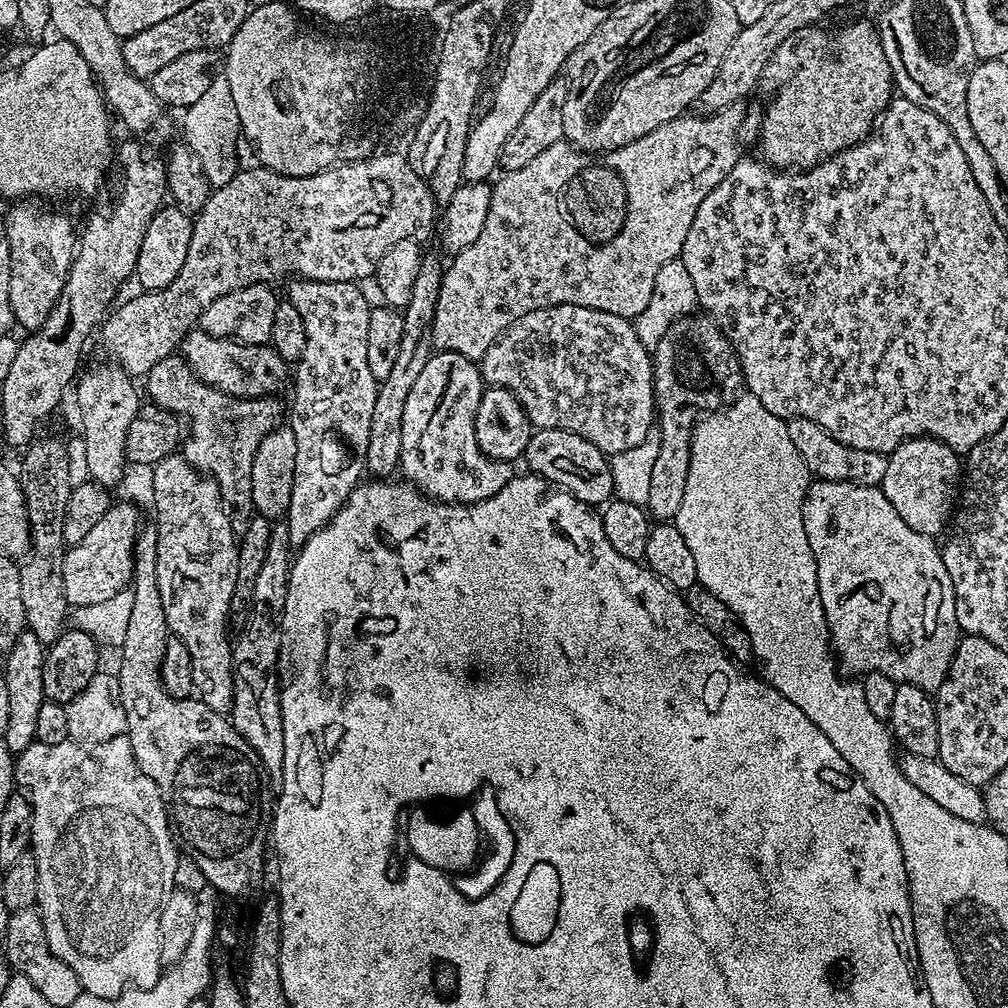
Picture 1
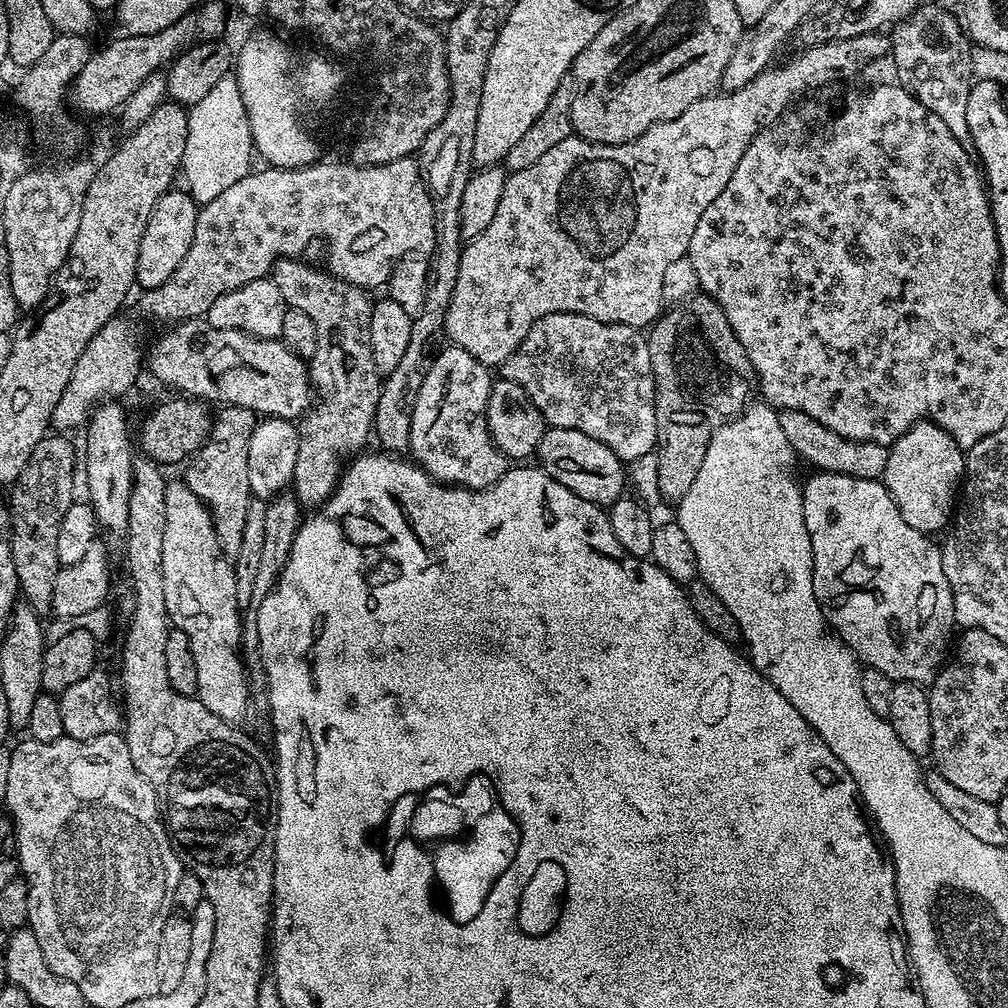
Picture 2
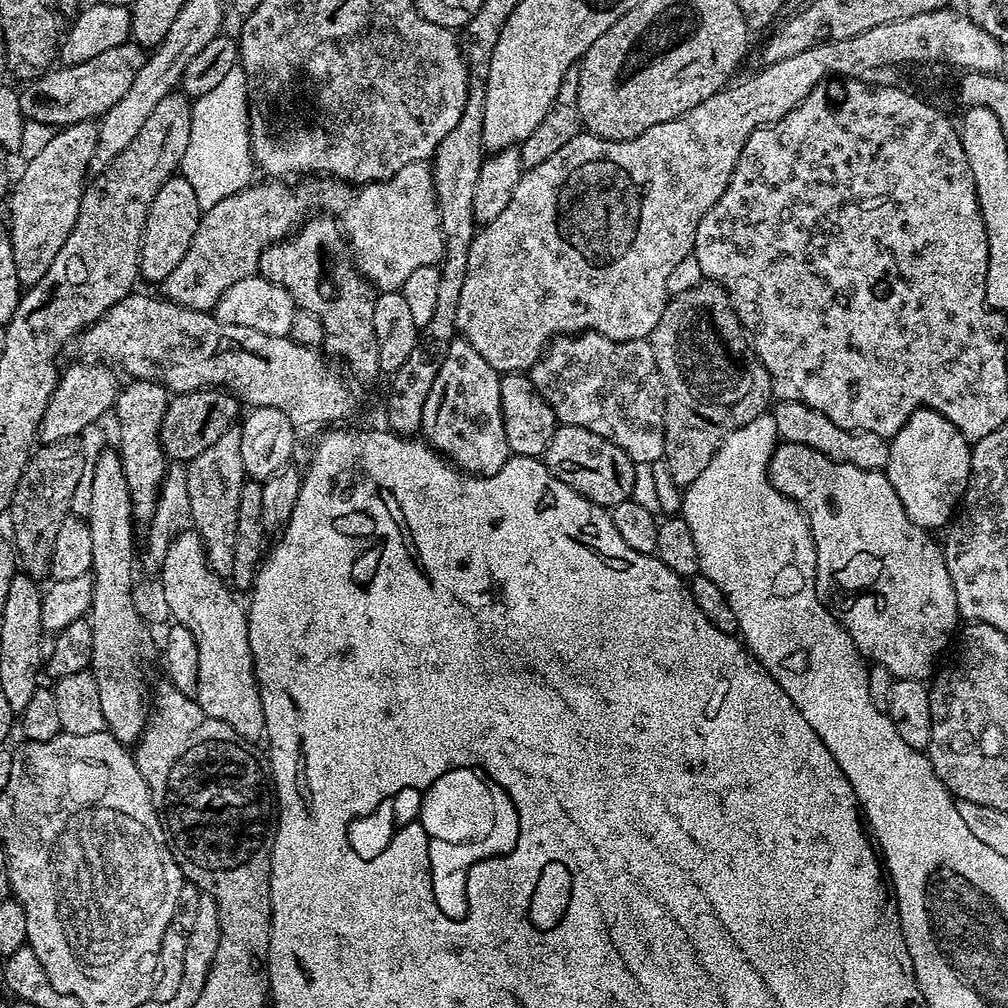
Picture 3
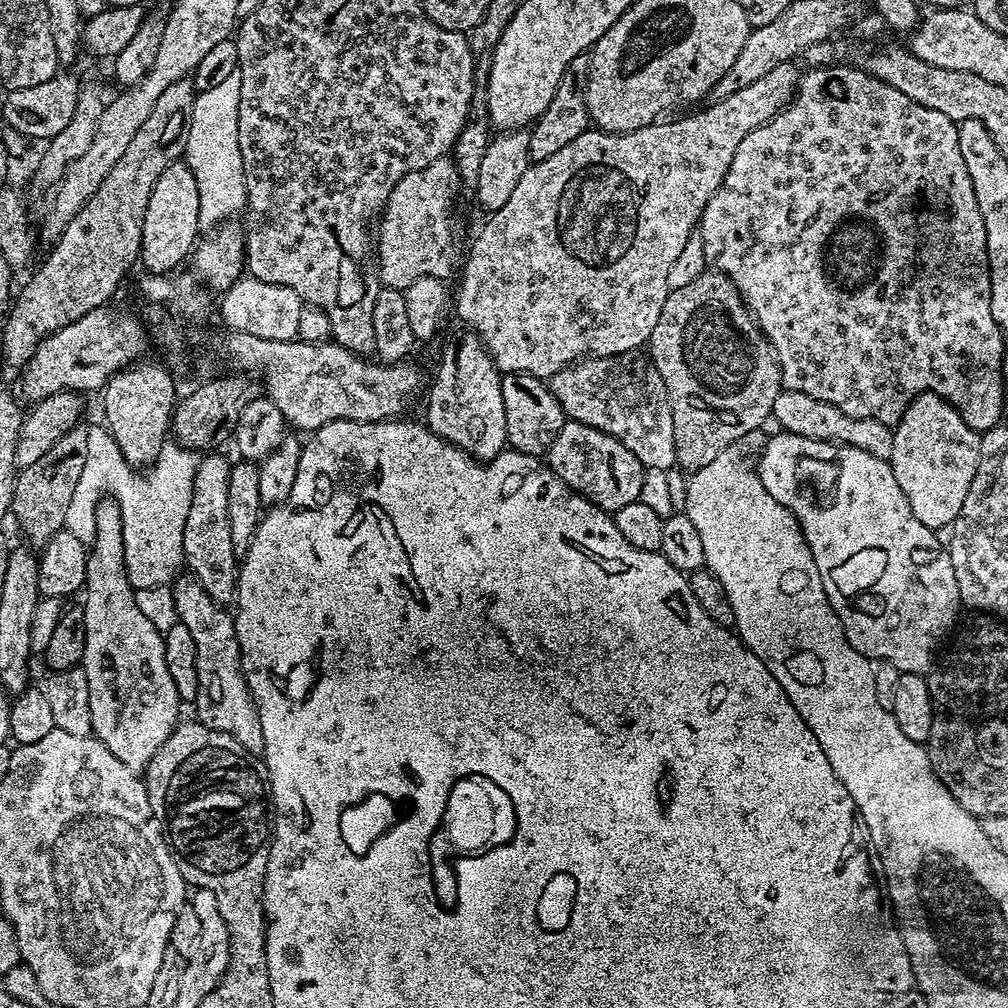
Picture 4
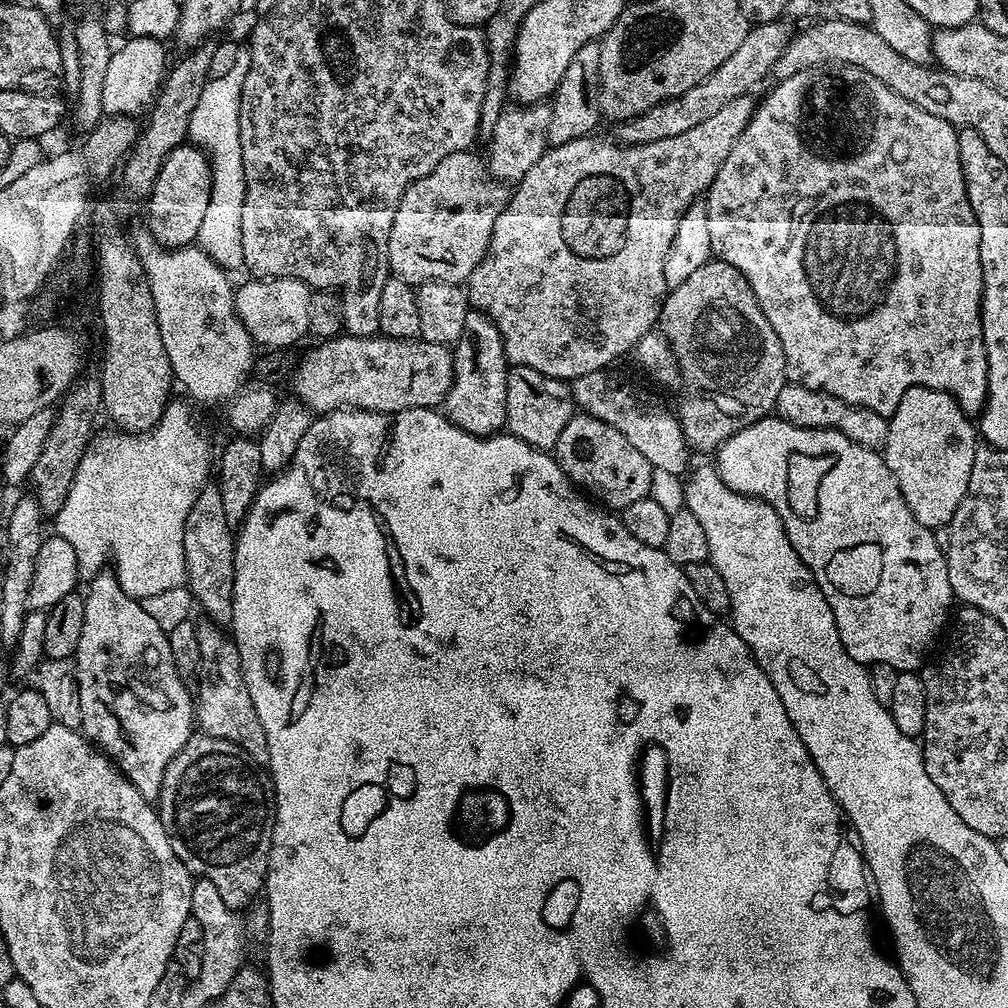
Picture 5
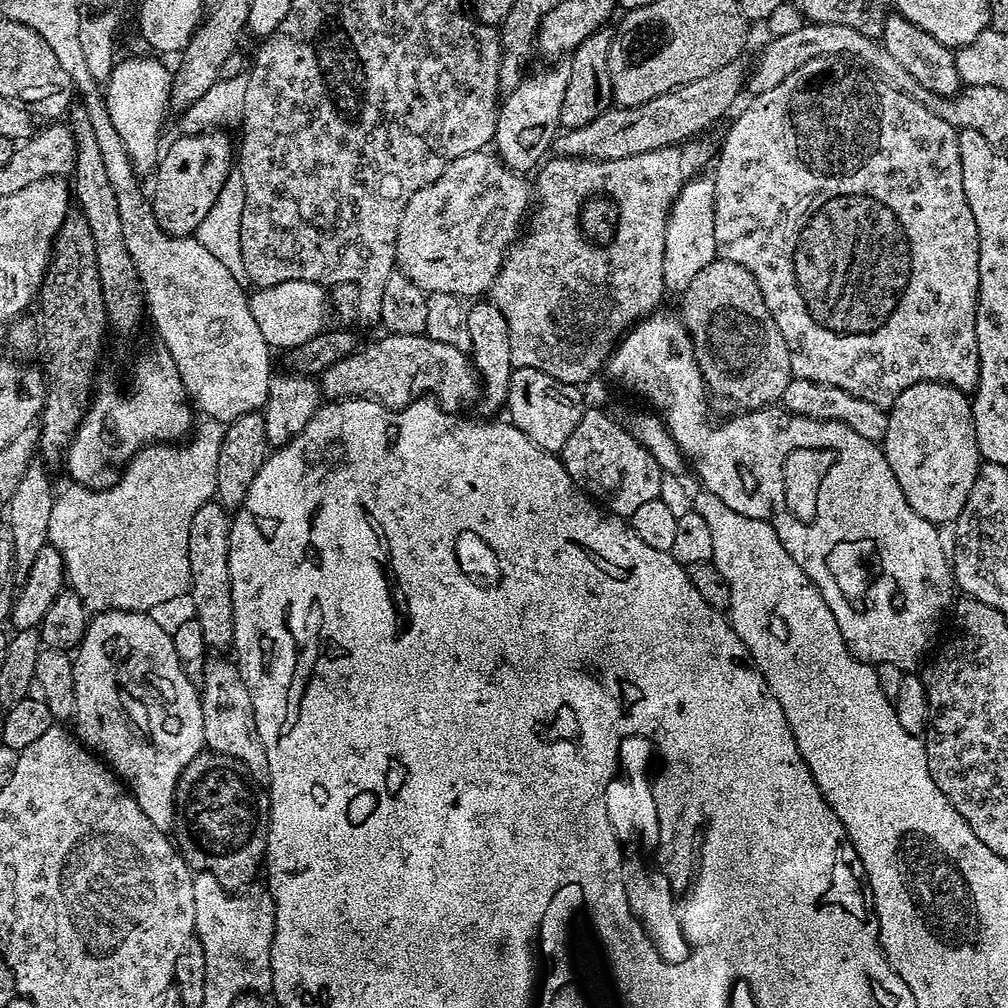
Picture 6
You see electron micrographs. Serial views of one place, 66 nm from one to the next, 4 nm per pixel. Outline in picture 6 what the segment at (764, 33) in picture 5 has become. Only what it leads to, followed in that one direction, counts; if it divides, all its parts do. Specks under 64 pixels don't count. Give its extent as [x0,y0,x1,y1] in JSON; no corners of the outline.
[554,63,746,160]

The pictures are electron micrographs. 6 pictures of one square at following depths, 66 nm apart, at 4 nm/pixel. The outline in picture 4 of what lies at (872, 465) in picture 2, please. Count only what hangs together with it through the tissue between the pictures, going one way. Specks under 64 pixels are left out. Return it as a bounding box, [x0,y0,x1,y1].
[771,388,894,461]

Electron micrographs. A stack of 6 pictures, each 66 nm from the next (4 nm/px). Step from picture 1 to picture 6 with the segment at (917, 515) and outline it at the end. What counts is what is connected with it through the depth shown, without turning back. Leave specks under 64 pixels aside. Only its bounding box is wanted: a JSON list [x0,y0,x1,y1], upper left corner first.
[882,380,982,526]

